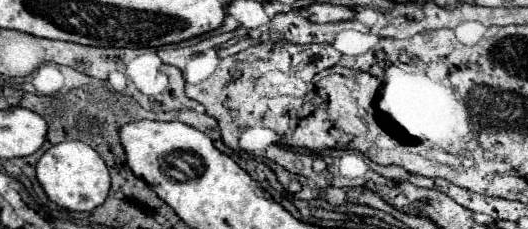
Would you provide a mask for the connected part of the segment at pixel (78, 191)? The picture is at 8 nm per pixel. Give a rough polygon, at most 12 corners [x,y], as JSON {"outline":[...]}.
{"outline":[[85,142],[51,146],[37,180],[61,208],[91,212],[111,188]]}

